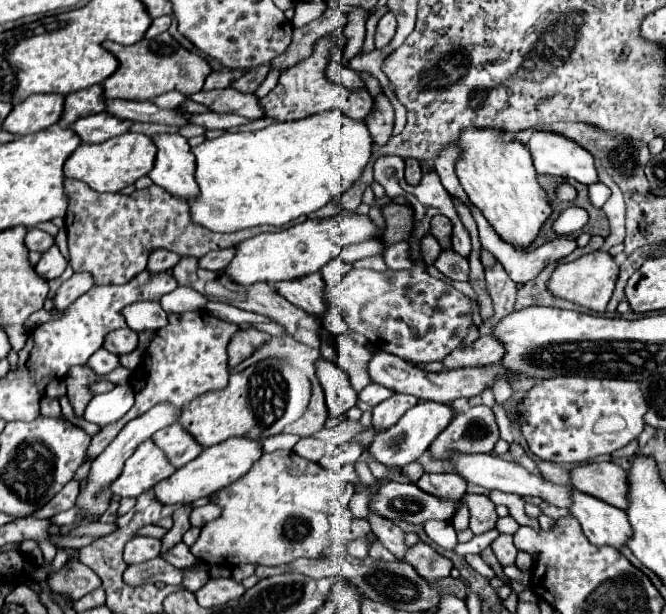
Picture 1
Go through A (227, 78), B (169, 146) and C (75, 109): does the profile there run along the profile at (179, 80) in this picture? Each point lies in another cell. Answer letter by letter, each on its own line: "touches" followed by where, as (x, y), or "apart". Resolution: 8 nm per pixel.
A: touches (204, 80)
B: apart
C: touches (102, 91)

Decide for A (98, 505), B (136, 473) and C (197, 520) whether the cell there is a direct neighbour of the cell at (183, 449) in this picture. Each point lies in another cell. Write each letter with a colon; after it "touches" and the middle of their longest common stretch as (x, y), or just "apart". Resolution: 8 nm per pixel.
A: touches (163, 428)
B: touches (163, 454)
C: apart

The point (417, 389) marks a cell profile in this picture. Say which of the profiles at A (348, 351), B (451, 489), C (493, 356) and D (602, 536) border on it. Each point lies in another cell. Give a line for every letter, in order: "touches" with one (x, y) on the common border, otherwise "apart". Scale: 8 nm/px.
A: touches (368, 367)
B: apart
C: touches (471, 366)
D: apart

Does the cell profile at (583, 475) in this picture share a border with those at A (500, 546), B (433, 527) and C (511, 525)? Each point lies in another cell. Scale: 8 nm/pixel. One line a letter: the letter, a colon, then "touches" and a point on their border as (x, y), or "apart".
A: apart
B: apart
C: apart

